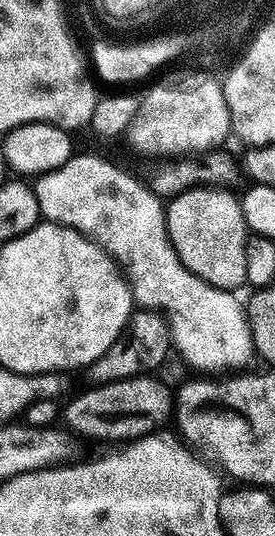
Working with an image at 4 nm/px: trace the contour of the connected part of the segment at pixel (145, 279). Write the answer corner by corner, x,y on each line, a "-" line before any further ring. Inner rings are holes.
81,153
70,157
64,167
33,178
43,218
80,231
113,257
130,282
135,306
165,313
173,348
192,368
199,369
199,374
245,370
256,354
243,302
238,302
231,290
204,283
180,263
166,230
163,198
154,194
142,177
133,177
106,157

